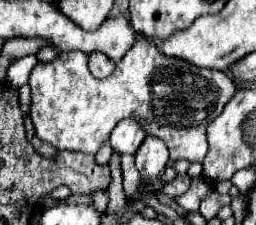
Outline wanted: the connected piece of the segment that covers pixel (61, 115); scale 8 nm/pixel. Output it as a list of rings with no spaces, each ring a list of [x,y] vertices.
[[[143,34],[135,38],[129,52],[105,80],[97,80],[89,72],[85,52],[63,52],[59,60],[33,68],[29,86],[31,94],[39,94],[39,100],[33,98],[31,102],[37,138],[57,150],[97,154],[101,144],[109,140],[113,124],[121,118],[133,118],[147,134],[165,142],[171,160],[203,162],[207,152],[205,128],[233,98],[237,90],[233,80],[225,72],[197,68],[181,58],[165,56]]]

